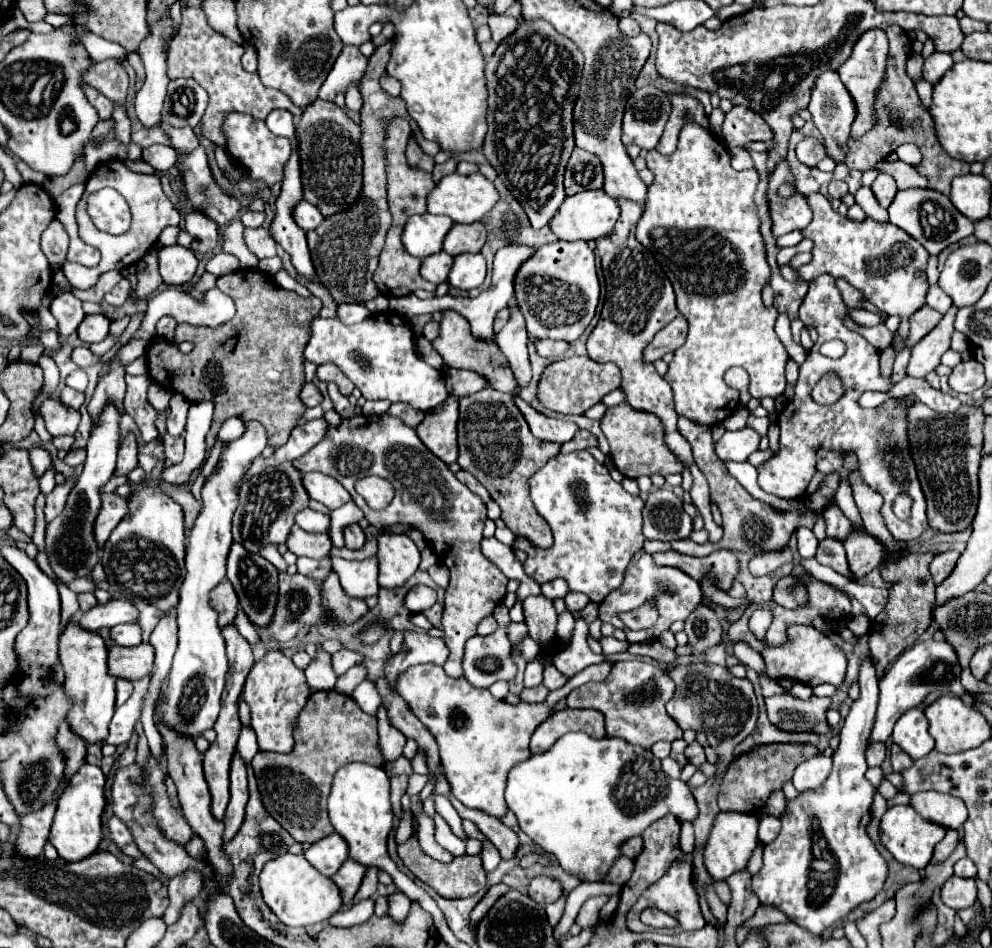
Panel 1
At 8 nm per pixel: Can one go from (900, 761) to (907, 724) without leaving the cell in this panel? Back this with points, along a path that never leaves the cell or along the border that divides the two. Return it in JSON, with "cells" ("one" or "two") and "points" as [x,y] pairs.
{"cells":"two","points":[[894,743],[896,743],[896,745],[899,745],[902,748],[902,751],[908,753],[908,755],[910,755],[910,757],[912,757],[913,760]]}

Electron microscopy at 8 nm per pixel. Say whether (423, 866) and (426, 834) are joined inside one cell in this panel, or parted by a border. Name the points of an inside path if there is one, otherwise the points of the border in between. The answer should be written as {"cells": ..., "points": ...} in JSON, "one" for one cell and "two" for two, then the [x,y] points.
{"cells":"two","points":[[416,835],[419,848],[427,856],[432,857],[432,859],[448,864],[455,858]]}

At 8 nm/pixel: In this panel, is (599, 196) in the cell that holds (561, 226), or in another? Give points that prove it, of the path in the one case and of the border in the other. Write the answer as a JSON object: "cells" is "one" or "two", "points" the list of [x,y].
{"cells":"one","points":[[577,208]]}

